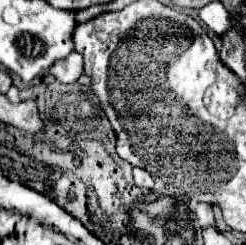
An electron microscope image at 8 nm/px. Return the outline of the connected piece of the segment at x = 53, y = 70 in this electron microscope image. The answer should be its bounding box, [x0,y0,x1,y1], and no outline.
[50,53,82,83]

